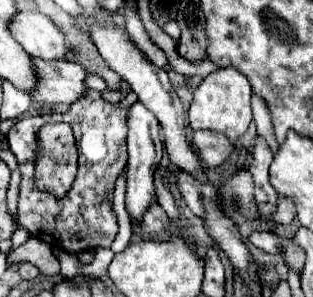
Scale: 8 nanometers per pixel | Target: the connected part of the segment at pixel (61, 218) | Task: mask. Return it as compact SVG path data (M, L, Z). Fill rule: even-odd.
M87 90L79 100L75 100L75 104L71 104L71 108L64 113L63 120L69 120L69 126L73 128L75 140L77 140L77 148L79 148L79 172L77 178L71 186L71 190L63 196L63 198L53 198L45 192L39 192L35 188L35 194L19 194L19 210L17 210L17 222L21 228L25 228L33 238L39 238L47 244L51 244L53 248L65 250L65 252L83 252L83 250L93 250L97 246L105 246L109 248L117 236L117 218L111 210L111 202L113 202L113 184L115 178L119 176L119 172L123 170L123 166L127 164L127 146L125 146L125 136L127 136L127 112L121 110L113 112L115 108L107 102L103 102L101 94L97 90Z

